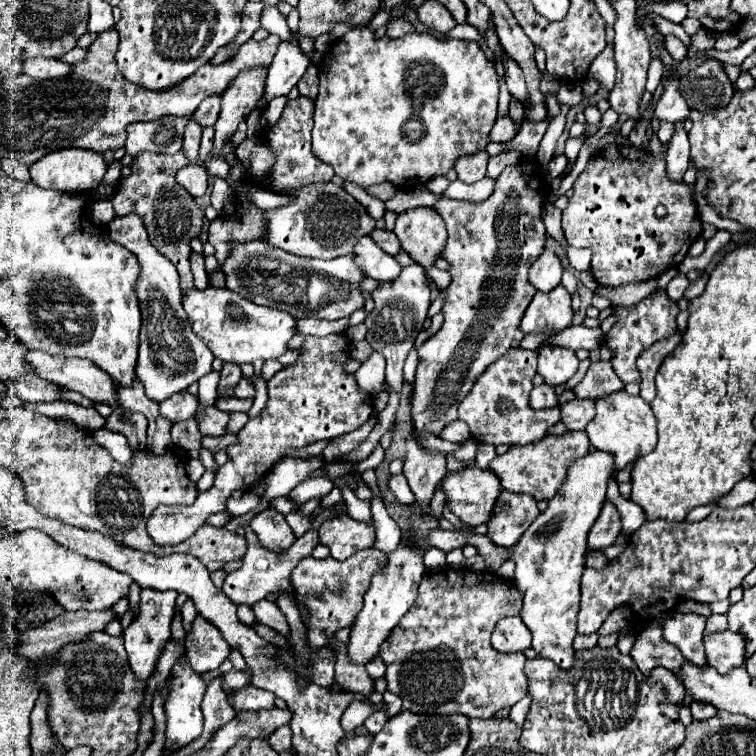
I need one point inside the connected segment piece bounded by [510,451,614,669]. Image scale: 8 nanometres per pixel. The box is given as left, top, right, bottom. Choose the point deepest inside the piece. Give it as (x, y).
(549, 557)

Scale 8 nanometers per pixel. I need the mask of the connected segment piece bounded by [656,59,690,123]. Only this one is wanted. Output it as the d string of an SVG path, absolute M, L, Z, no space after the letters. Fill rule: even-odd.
M666 59L664 75L662 75L664 93L658 99L656 117L660 121L672 121L674 123L674 121L686 121L688 119L688 113L690 113L690 107L686 105L684 97L678 91L678 79L672 77L672 73L674 73L672 69L674 69L674 61L672 59Z

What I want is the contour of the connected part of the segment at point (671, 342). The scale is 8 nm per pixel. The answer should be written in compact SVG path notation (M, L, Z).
M674 333L672 337L658 341L656 345L644 349L644 353L640 353L640 357L636 359L636 367L640 369L640 397L650 403L656 397L656 387L654 387L654 377L656 371L660 367L660 363L664 361L664 357L674 351L678 347L678 343L682 341L682 337L678 333Z

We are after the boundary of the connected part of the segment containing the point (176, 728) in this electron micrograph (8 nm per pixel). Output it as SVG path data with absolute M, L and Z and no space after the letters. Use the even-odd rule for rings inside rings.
M186 657L176 659L176 663L170 669L168 675L168 697L164 701L164 711L166 711L166 743L164 743L164 753L176 753L180 749L184 749L186 745L190 745L194 739L198 739L202 735L202 709L200 709L200 701L202 695L206 691L206 683L204 679L188 665Z

